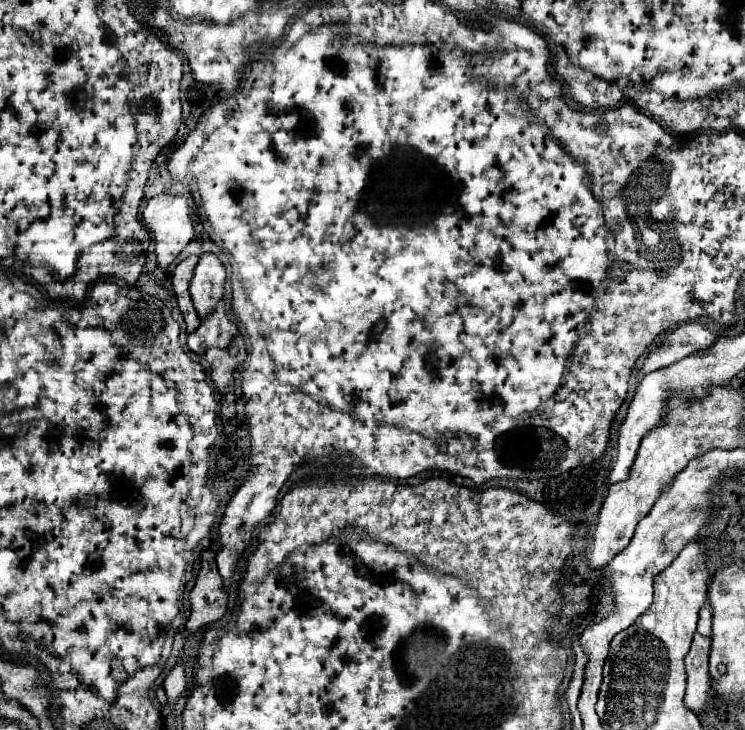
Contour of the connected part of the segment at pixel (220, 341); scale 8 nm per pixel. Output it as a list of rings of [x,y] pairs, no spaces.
[[[218,305],[216,311],[200,323],[196,333],[188,335],[188,349],[192,353],[204,355],[206,349],[210,347],[228,347],[232,337],[236,335],[238,335],[236,323],[226,315],[222,305]]]

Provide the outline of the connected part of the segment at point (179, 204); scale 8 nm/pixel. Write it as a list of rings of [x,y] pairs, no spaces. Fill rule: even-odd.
[[[162,193],[148,201],[142,215],[148,231],[154,235],[158,263],[162,269],[168,269],[182,249],[194,239],[188,199]]]

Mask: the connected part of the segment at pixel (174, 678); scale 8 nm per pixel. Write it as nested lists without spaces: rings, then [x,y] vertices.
[[[176,665],[172,669],[172,673],[164,679],[164,689],[166,689],[166,695],[168,695],[168,701],[174,703],[186,689],[186,677],[184,677],[184,667],[182,665]]]

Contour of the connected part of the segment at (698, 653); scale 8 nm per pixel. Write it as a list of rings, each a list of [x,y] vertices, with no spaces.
[[[706,603],[700,611],[698,629],[694,633],[692,647],[686,655],[686,673],[688,673],[688,689],[684,703],[694,711],[702,713],[708,699],[710,675],[708,675],[708,657],[712,643],[712,609]]]

